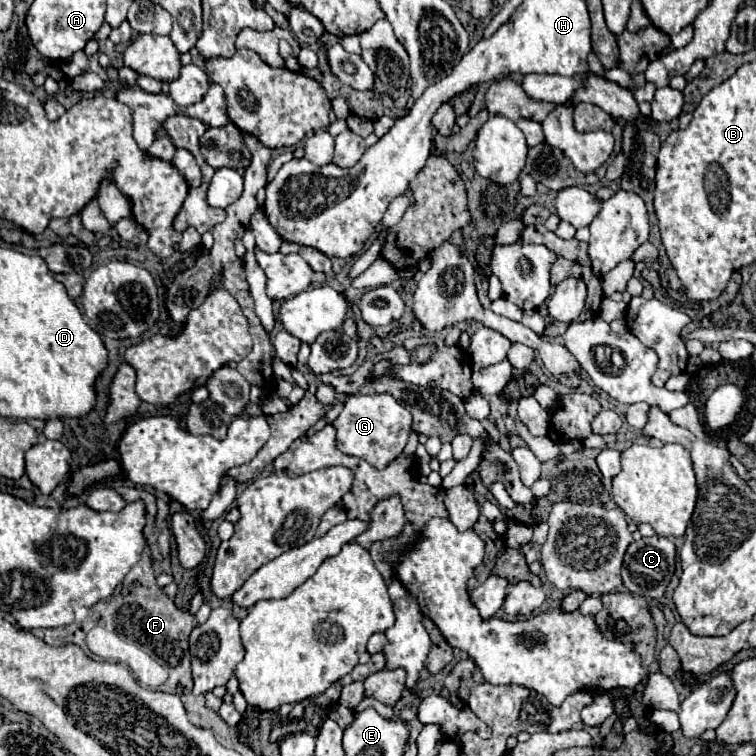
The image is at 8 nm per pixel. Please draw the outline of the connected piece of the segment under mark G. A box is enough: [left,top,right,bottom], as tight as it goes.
[333,395,411,469]

